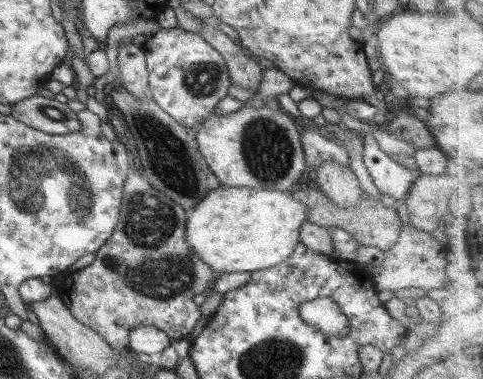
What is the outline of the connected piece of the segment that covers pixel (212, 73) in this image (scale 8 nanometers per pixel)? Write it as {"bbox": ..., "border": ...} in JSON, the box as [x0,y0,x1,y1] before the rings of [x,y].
{"bbox":[142,27,232,128],"border":[[[181,27],[161,29],[152,37],[148,37],[142,47],[145,50],[147,67],[149,70],[148,84],[151,88],[152,99],[173,120],[185,127],[196,128],[200,123],[213,115],[219,101],[227,96],[229,86],[232,85],[223,56],[215,50],[199,34],[188,33]]]}

